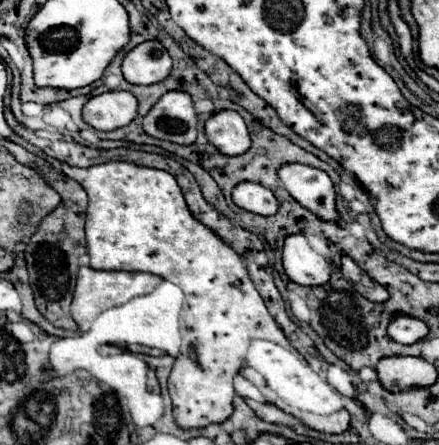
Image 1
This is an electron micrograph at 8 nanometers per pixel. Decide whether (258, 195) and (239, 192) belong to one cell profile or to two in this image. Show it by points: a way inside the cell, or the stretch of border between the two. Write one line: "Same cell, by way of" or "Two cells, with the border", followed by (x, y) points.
Same cell, by way of (245, 189)

